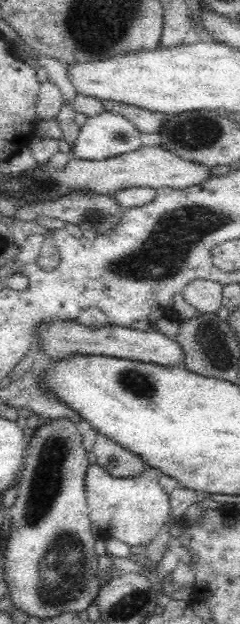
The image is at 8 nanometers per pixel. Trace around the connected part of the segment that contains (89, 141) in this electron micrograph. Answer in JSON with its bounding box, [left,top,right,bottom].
[71,111,143,159]

